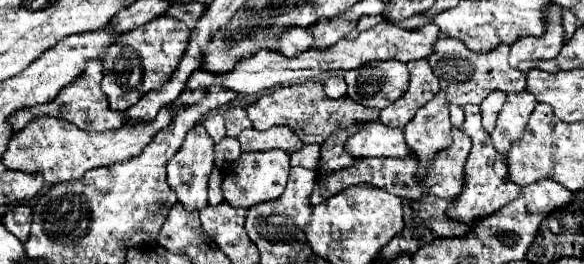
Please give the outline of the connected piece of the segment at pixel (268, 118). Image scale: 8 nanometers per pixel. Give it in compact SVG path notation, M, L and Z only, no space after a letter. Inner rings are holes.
M304 81L304 83L296 83L290 87L280 87L280 89L272 89L268 93L264 93L256 103L246 107L248 111L248 119L252 121L252 127L258 131L266 131L274 125L286 125L290 127L304 145L322 145L328 135L332 131L336 131L336 127L350 127L352 123L366 123L366 121L378 121L378 113L376 109L368 109L368 107L360 107L360 103L356 103L354 99L342 97L342 99L328 99L324 95L322 83L320 81Z

